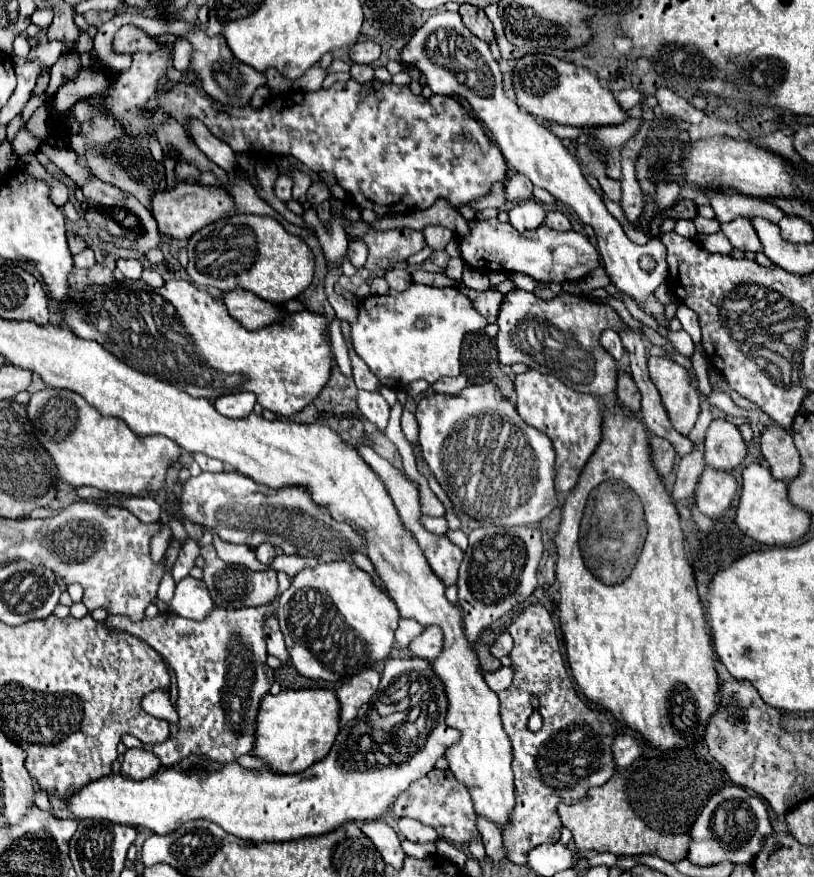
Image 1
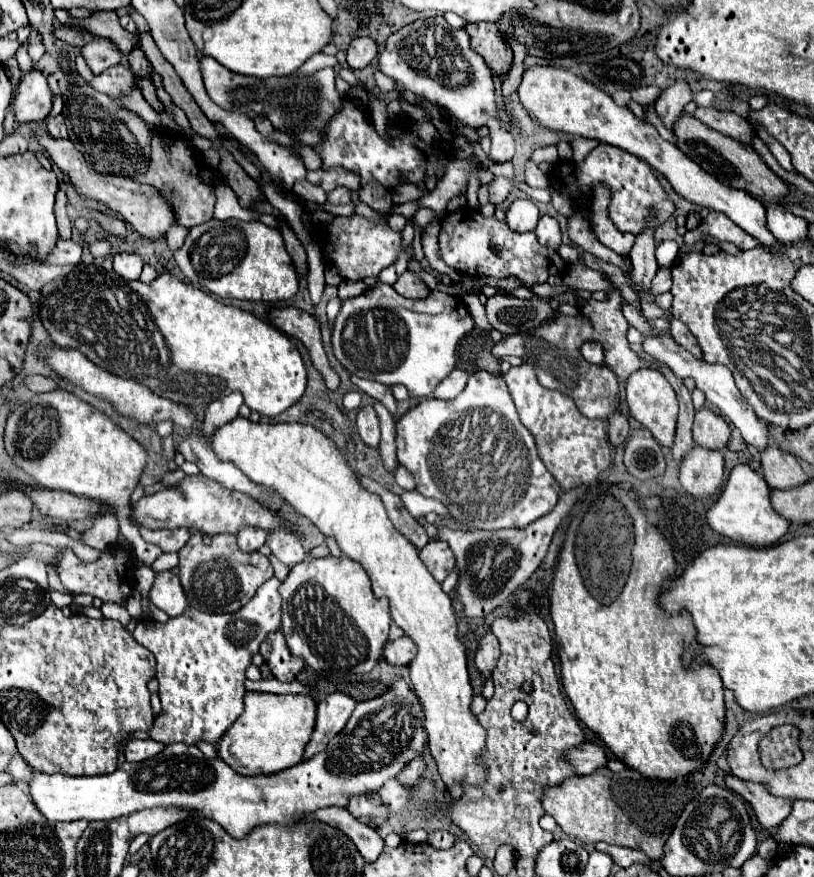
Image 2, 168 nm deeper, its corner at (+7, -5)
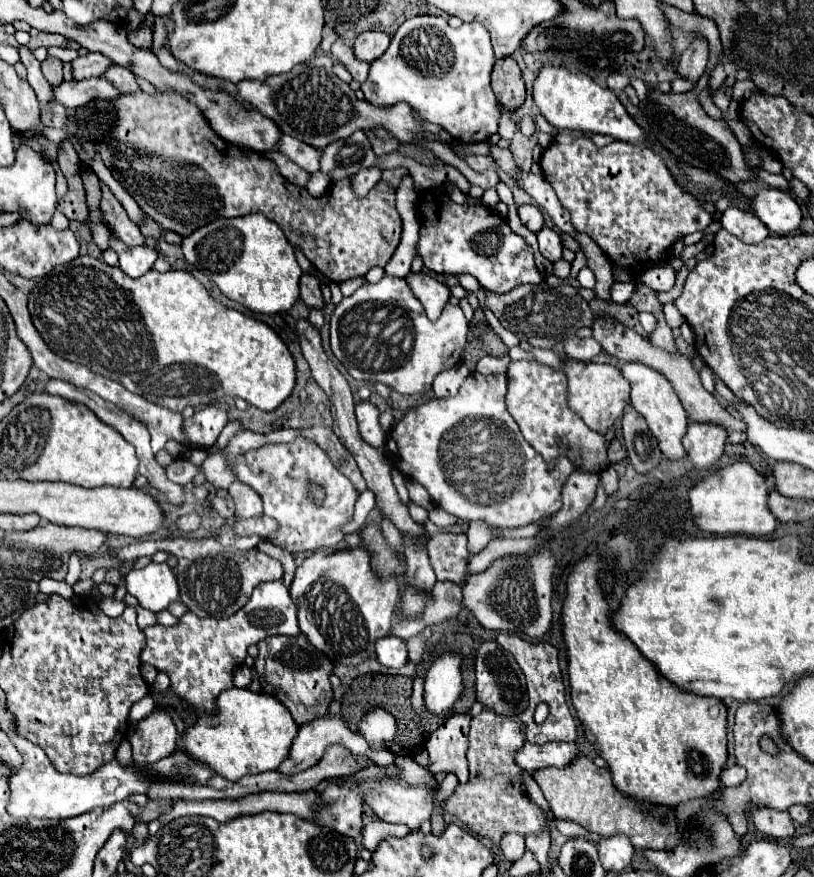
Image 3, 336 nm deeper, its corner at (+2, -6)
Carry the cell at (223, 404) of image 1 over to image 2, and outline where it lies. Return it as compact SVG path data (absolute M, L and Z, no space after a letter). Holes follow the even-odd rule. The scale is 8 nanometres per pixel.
M239 391L209 403L209 407L205 409L205 419L203 419L205 431L213 431L213 429L233 421L239 415L241 405L243 405L243 395Z

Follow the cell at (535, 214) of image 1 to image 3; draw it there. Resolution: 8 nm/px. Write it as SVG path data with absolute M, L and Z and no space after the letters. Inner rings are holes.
M530 204L520 206L520 208L518 208L518 216L520 216L520 222L522 222L528 230L532 230L532 232L540 232L540 230L544 228L542 212L540 212L540 208L536 208L536 206L530 206Z

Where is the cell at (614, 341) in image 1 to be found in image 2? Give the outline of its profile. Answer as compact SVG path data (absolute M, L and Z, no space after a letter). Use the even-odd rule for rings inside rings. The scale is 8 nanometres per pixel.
M589 341L581 347L581 353L583 357L589 361L589 363L595 363L595 365L601 365L605 363L605 351L601 347L601 343L595 343L595 341Z

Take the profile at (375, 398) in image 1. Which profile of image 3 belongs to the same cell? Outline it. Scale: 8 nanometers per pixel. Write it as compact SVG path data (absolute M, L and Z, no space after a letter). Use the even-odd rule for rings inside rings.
M360 402L354 406L354 414L358 420L358 432L362 440L374 448L386 446L386 432L380 426L380 412L372 402Z

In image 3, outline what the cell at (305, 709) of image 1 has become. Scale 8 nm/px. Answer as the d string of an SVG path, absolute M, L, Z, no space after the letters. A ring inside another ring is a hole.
M230 688L222 692L222 696L218 698L218 716L202 716L198 724L186 726L184 734L178 738L178 746L182 748L182 752L190 752L194 760L202 760L202 764L206 764L208 768L214 768L214 774L236 782L246 774L260 774L260 772L278 768L278 764L282 764L284 758L288 756L290 744L296 732L298 732L298 726L292 720L290 712L286 712L286 708L278 704L274 696L254 694L246 688Z

